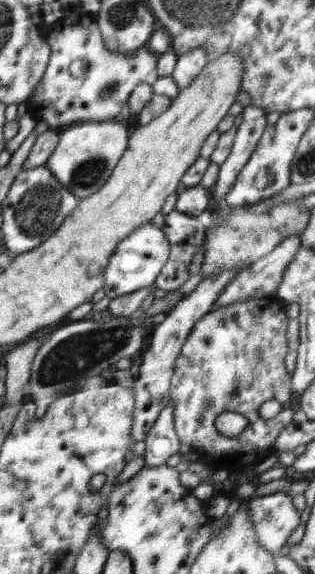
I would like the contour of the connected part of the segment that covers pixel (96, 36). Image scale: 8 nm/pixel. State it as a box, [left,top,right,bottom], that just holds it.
[26,19,159,127]

